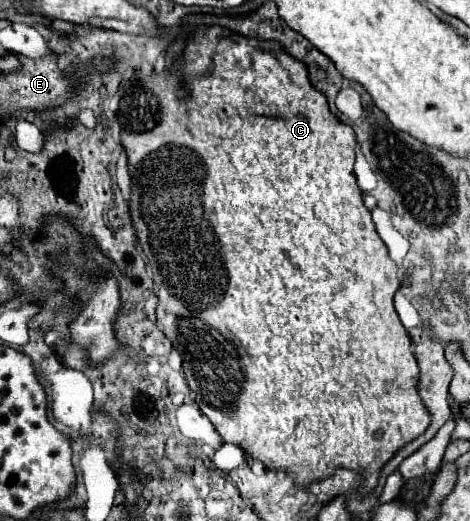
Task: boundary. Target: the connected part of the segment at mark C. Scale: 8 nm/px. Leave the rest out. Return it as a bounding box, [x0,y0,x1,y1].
[119,26,431,496]

